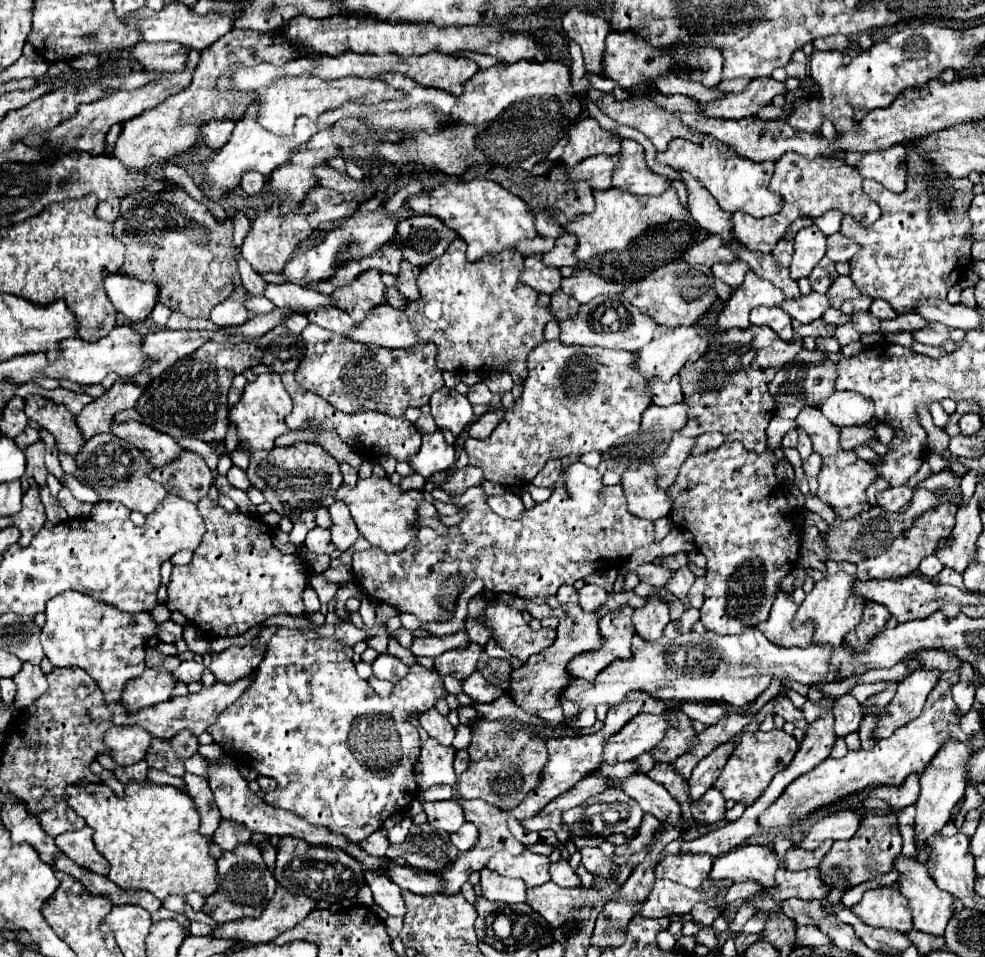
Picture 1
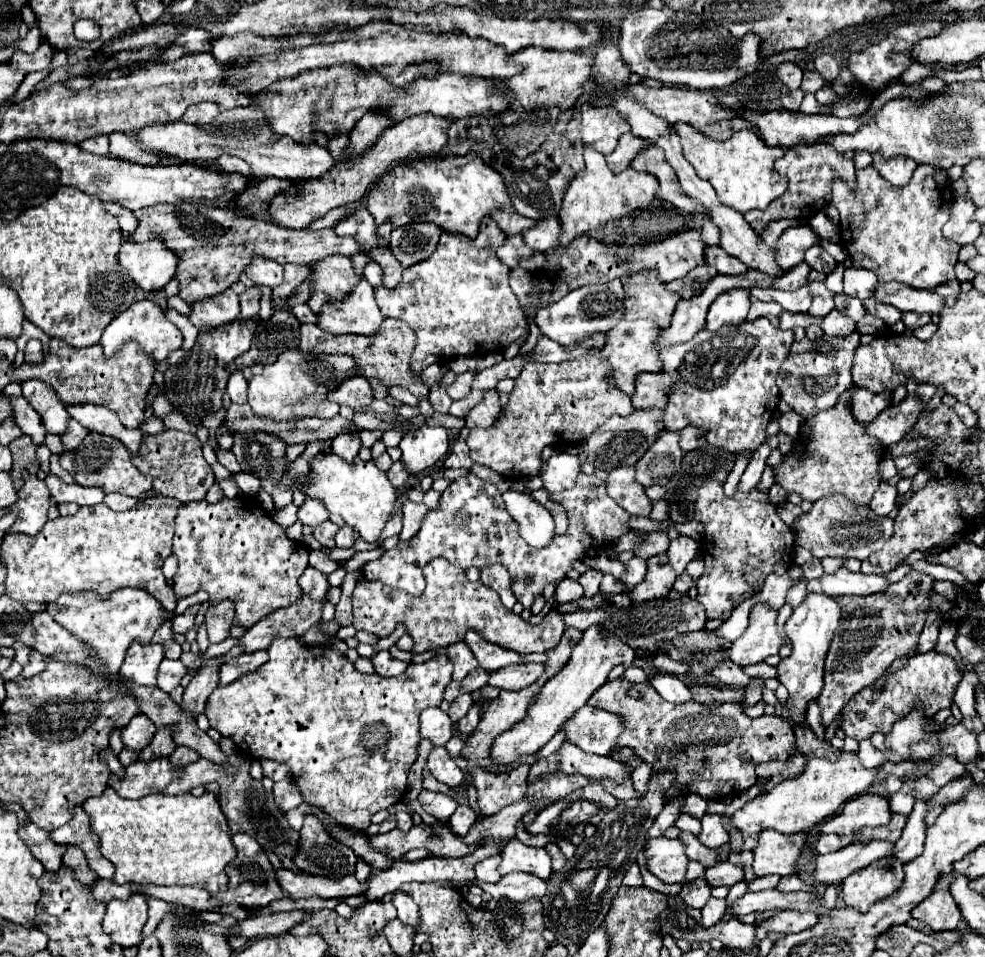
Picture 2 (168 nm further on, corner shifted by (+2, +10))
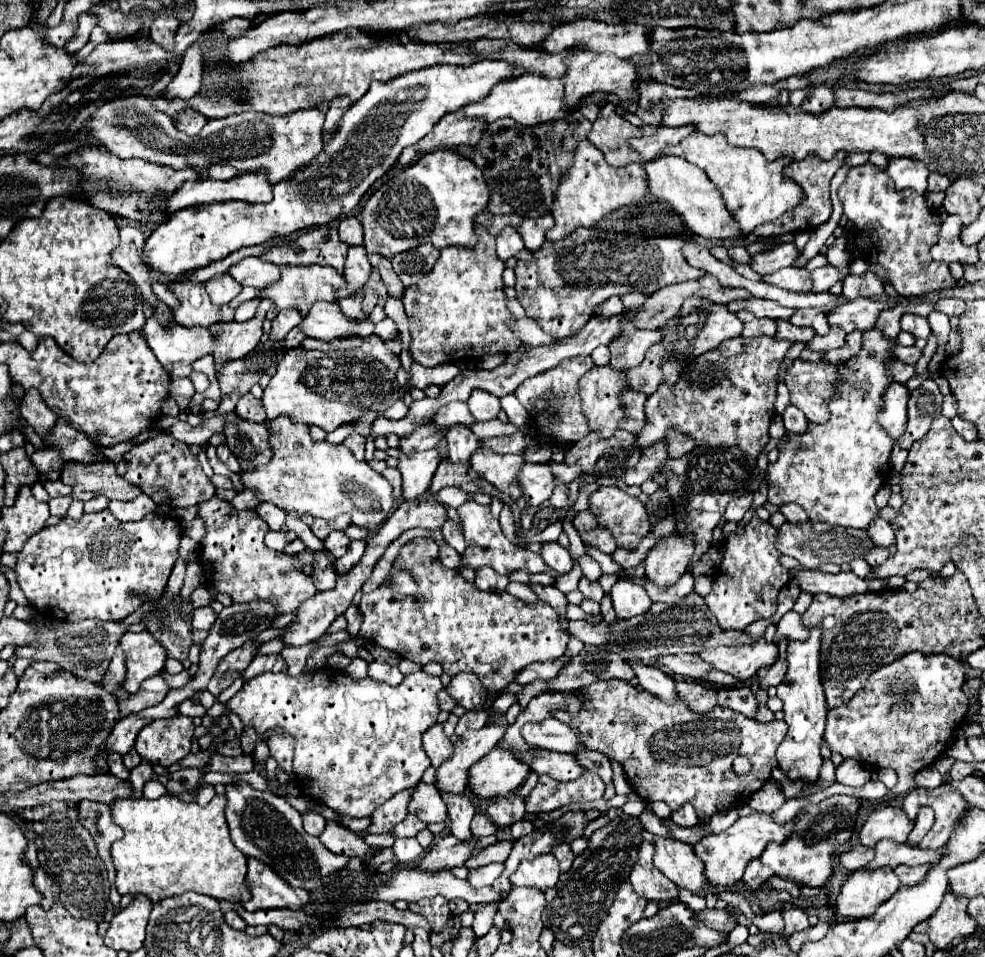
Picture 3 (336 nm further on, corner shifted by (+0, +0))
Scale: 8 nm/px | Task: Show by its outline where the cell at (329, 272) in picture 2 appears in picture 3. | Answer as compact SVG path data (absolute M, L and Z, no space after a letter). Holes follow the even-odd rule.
M283 265L281 269L281 279L271 283L269 287L257 291L259 299L271 299L275 305L279 305L279 309L297 309L301 313L301 317L305 317L309 313L309 307L317 301L317 299L325 299L325 301L333 301L333 289L337 287L345 287L345 279L341 275L337 275L337 271L333 271L333 267L323 267L323 265Z

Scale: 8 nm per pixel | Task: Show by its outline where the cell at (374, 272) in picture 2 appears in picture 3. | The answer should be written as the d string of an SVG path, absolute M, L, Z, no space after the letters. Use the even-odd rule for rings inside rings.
M361 245L349 247L349 255L347 255L347 263L345 263L345 279L347 279L347 289L355 291L361 285L367 283L369 273L371 273L371 265L367 261L367 251Z

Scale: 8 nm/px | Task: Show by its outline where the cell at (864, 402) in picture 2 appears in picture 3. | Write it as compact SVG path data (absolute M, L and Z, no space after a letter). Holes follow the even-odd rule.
M891 383L891 387L885 393L885 407L879 415L879 423L893 439L899 439L905 433L907 401L909 401L909 389L901 383Z

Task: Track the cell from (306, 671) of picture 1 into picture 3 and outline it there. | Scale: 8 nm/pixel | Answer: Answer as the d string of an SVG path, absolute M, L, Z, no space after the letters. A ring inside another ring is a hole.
M321 669L297 677L287 673L263 673L249 679L243 689L233 699L229 699L227 707L239 715L245 727L253 725L263 741L275 727L281 727L285 733L295 737L293 771L297 775L297 787L303 795L311 795L316 802L325 803L339 813L351 817L369 817L377 805L385 803L395 793L415 787L421 781L425 769L431 765L421 745L421 735L437 723L437 693L441 689L441 679L423 671L407 675L397 687L375 681L371 677L353 681L349 675L333 669Z

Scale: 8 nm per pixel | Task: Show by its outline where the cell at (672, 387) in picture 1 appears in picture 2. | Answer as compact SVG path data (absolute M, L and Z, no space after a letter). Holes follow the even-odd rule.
M643 373L639 381L635 381L633 405L635 409L647 409L655 405L667 405L671 391L671 377L667 373Z

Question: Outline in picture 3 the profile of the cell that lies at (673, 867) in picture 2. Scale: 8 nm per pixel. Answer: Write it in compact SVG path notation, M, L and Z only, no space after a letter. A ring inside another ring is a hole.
M639 843L637 861L633 863L629 881L633 889L649 901L673 901L677 899L677 885L665 879L665 875L653 867L653 851L655 849L651 843Z

